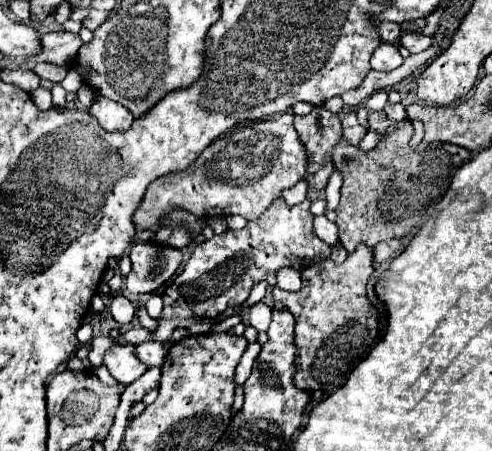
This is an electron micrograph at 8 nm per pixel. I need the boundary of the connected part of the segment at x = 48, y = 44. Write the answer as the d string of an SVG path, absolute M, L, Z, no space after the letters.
M48 33L42 37L42 51L36 57L38 63L54 63L60 67L68 67L74 63L82 41L74 33Z

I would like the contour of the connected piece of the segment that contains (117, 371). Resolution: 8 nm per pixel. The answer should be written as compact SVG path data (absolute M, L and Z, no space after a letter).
M134 345L110 347L104 355L104 365L108 367L110 375L124 385L130 385L146 371L146 365L134 355Z

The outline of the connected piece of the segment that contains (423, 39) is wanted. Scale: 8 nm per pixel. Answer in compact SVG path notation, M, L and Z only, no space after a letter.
M404 31L402 45L410 53L420 53L420 51L424 51L424 49L428 49L432 45L432 37L424 35L424 33L408 33L408 31Z

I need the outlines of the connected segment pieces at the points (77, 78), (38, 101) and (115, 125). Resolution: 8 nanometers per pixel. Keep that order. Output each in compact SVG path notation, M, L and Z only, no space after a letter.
M70 67L66 77L60 84L66 92L77 92L84 85L84 81L78 70Z
M38 87L34 93L32 93L32 99L34 99L35 105L41 111L46 111L52 107L52 95L50 91L46 91L44 87Z
M96 97L90 107L90 115L94 115L106 131L126 131L134 121L134 115L126 107L106 97Z

